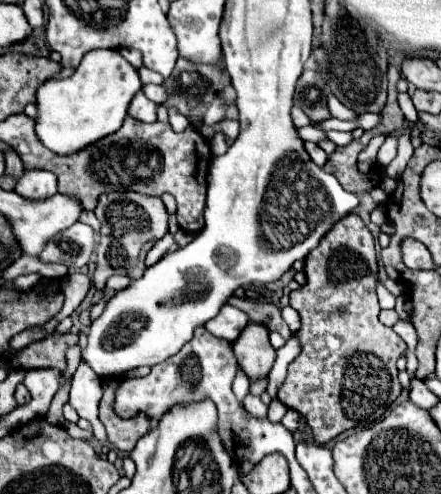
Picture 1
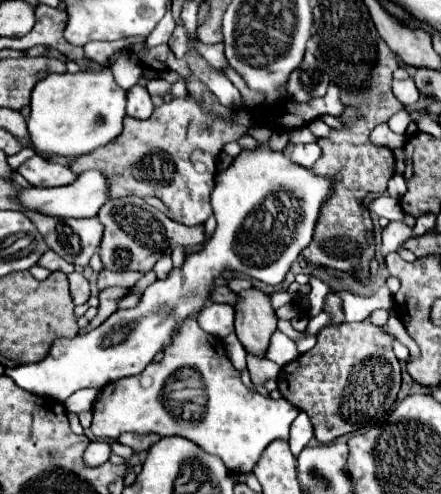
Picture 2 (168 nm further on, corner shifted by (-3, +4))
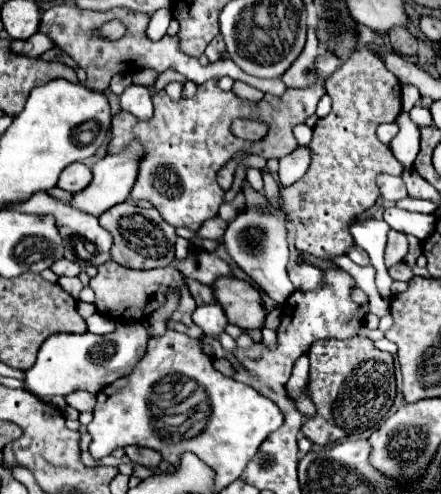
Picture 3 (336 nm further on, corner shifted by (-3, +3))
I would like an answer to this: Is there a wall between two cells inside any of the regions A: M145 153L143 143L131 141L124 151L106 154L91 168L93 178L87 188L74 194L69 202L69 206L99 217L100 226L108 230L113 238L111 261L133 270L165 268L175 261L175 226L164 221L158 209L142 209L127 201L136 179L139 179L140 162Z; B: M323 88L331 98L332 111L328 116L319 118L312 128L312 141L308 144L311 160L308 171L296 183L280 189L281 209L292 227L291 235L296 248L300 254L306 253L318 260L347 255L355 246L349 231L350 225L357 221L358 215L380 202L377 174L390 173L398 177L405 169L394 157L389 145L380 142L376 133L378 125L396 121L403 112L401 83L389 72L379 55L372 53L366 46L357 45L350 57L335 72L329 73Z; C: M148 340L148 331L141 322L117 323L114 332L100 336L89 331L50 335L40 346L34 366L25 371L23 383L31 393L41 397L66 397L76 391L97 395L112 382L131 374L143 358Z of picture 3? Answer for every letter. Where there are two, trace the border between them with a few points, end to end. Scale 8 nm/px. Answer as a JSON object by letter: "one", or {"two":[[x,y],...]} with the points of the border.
{"A":{"two":[[126,201],[124,200],[112,205],[98,216]]},"B":"one","C":"one"}

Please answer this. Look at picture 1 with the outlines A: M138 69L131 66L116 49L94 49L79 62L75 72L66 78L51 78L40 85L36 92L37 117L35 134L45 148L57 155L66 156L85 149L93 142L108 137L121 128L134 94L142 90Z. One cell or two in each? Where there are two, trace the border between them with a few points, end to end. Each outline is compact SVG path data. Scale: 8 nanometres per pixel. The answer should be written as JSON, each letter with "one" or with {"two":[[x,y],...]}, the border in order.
{"A":"one"}

